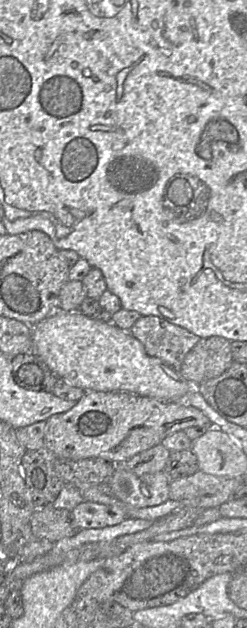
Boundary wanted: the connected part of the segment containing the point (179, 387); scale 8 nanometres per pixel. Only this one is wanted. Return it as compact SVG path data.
M78 310L54 311L32 326L33 351L60 379L85 392L122 392L167 402L186 402L195 385L187 382L178 370L166 365L157 357L149 356L142 343L130 331L112 323L88 317Z

